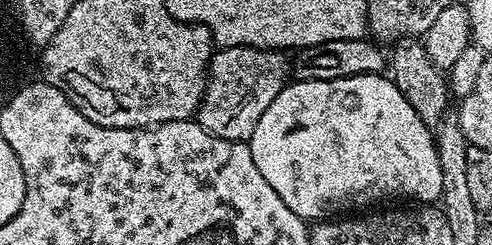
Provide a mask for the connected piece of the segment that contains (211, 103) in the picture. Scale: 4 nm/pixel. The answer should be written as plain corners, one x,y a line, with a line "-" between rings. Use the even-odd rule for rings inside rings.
245,45
217,48
208,63
208,80
204,82
204,94
196,108
196,124
210,131
210,135
218,135
218,139
245,143
251,140
262,111
274,103
289,80
290,61
284,57
287,56
276,51

